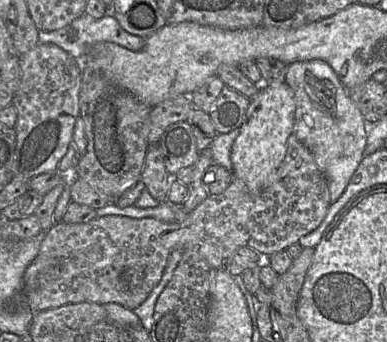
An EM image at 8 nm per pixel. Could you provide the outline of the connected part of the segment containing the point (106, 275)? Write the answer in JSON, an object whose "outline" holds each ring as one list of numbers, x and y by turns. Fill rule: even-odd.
{"outline":[[292,133,288,139,285,158,273,181,260,194,251,194,241,180,234,179,223,193,209,195,181,222,102,216,87,223,53,224,46,231,37,256,24,273,25,301,34,313,81,302,116,303,133,311,147,299,161,280,173,250,196,250,213,269,227,269,230,258,240,247,250,247,267,256,286,250,321,224,330,205,329,185,325,175,308,148]]}

